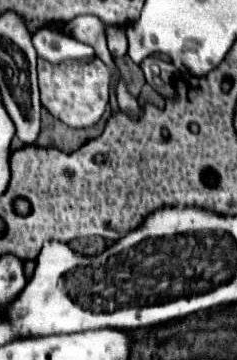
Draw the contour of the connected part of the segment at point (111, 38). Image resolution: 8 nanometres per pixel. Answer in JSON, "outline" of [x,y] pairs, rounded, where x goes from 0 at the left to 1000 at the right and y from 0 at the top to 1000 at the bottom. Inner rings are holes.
{"outline":[[[460,75],[451,81],[451,119],[460,119],[460,142],[477,158],[519,158],[536,153],[536,114],[527,114],[527,86]]]}

